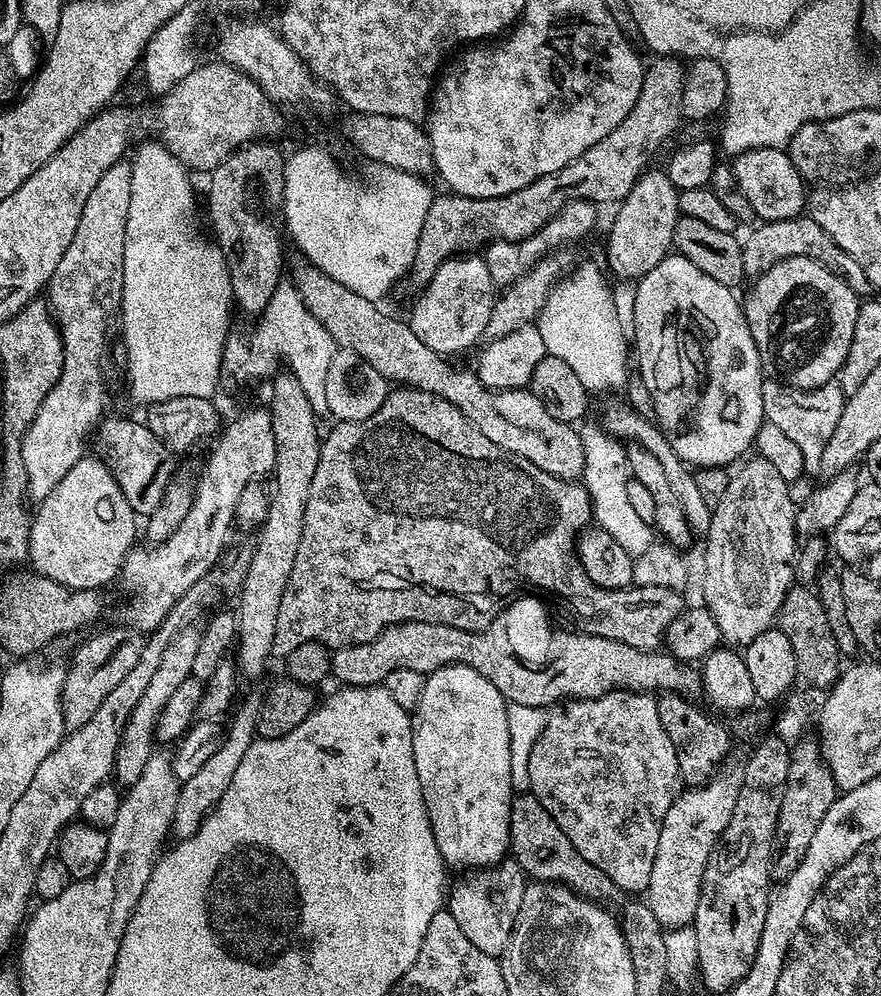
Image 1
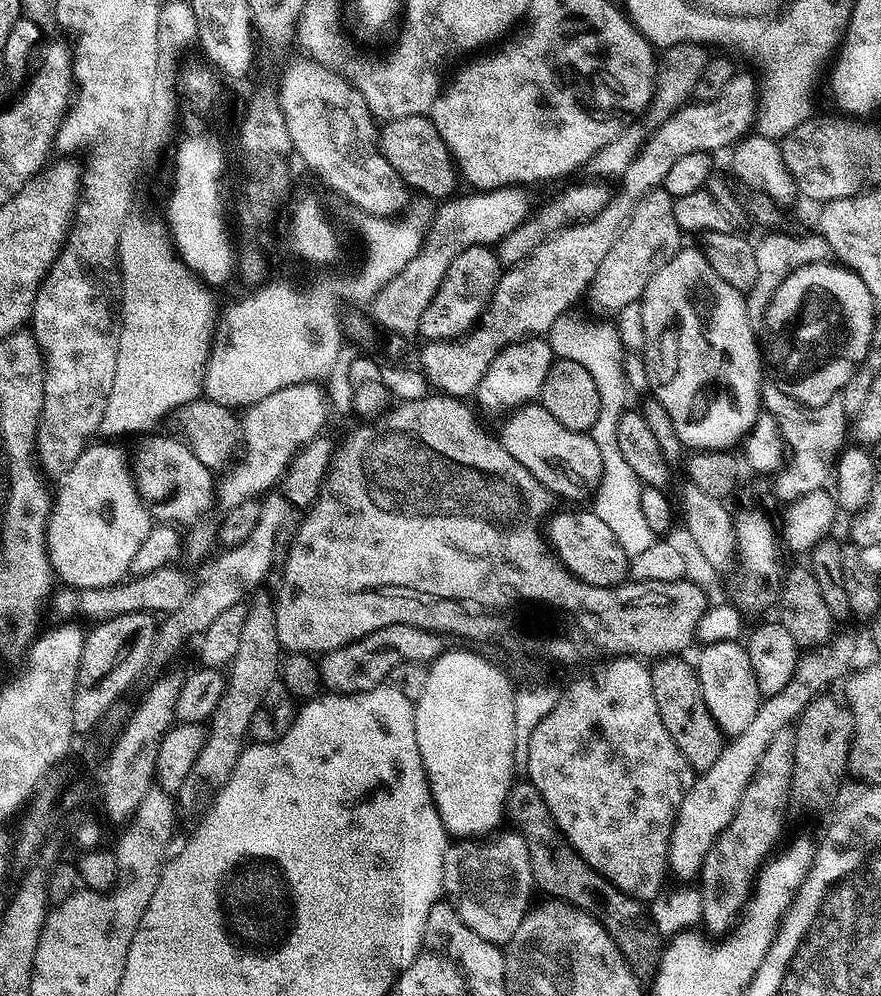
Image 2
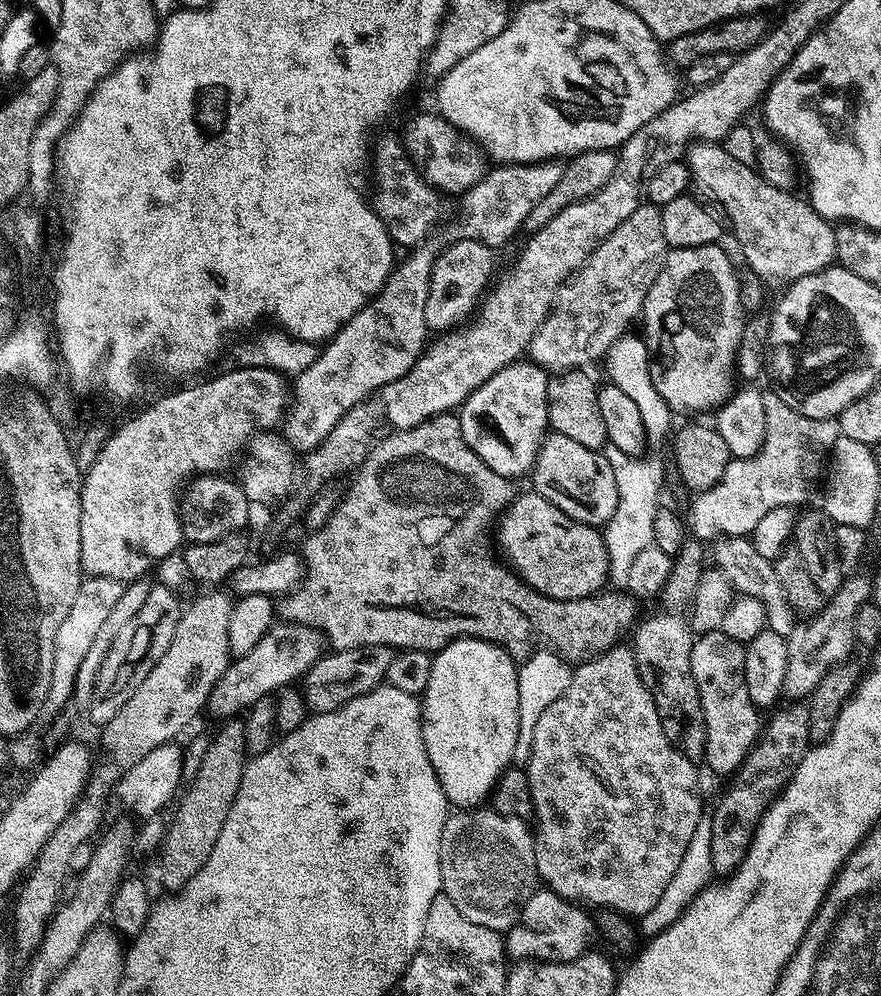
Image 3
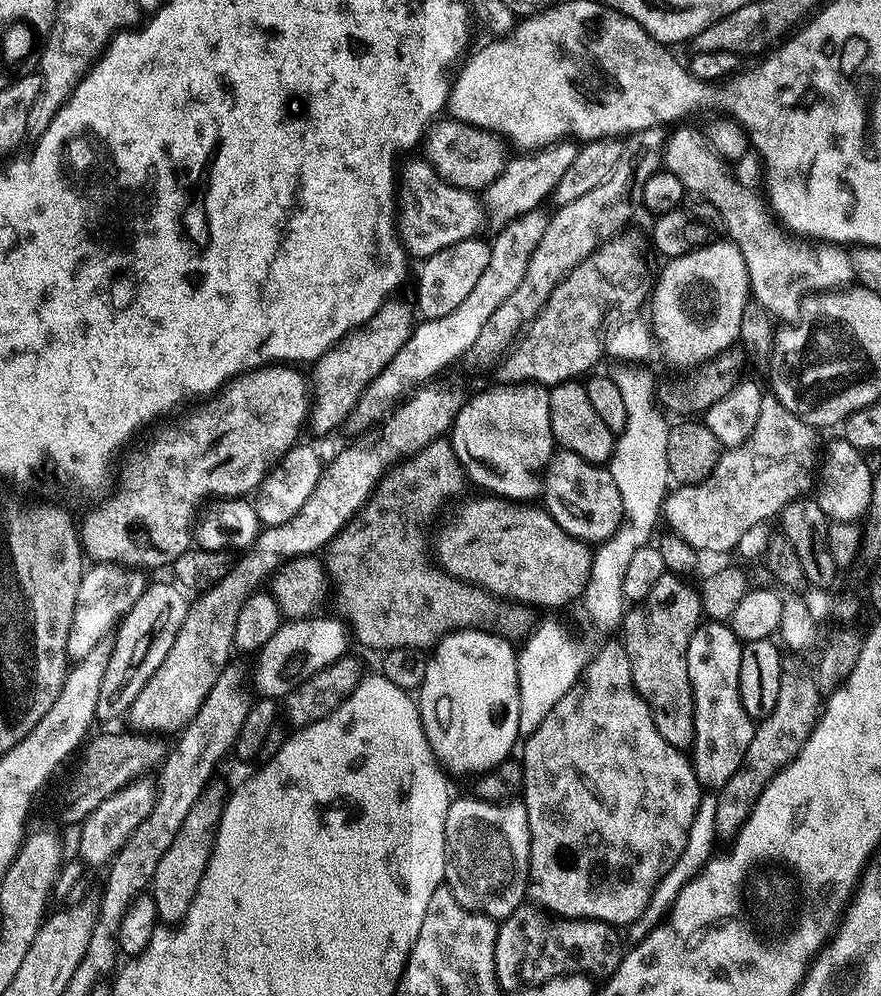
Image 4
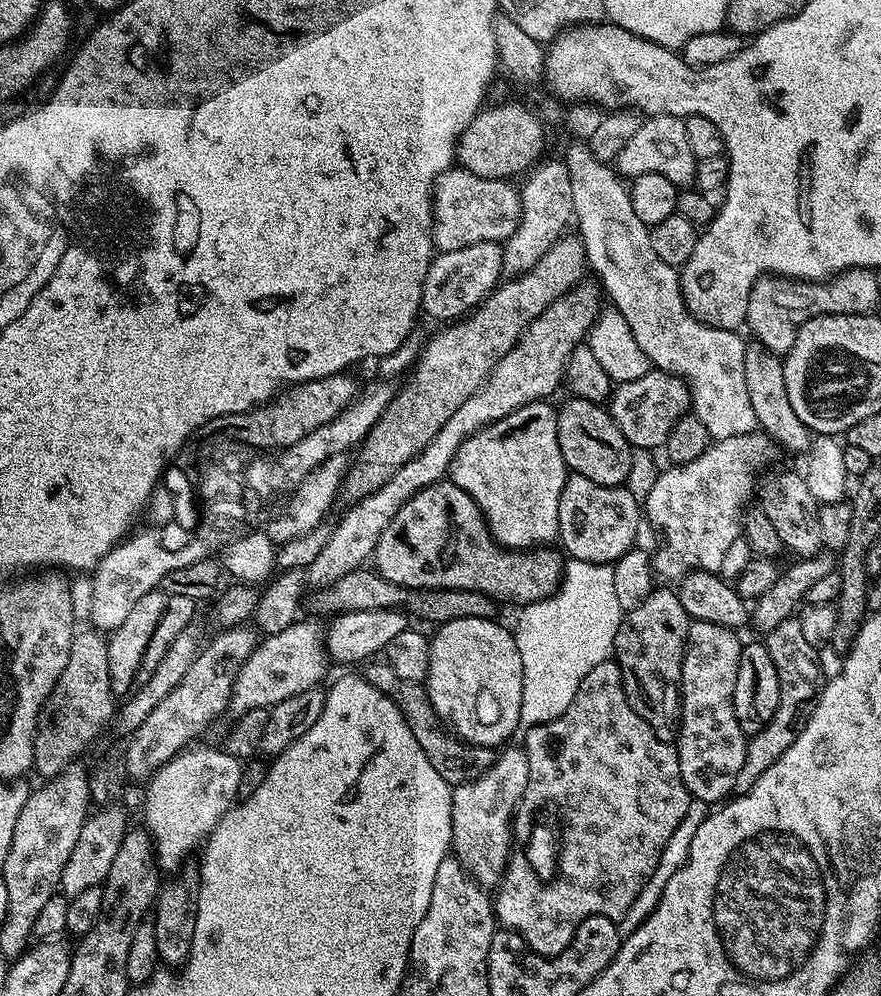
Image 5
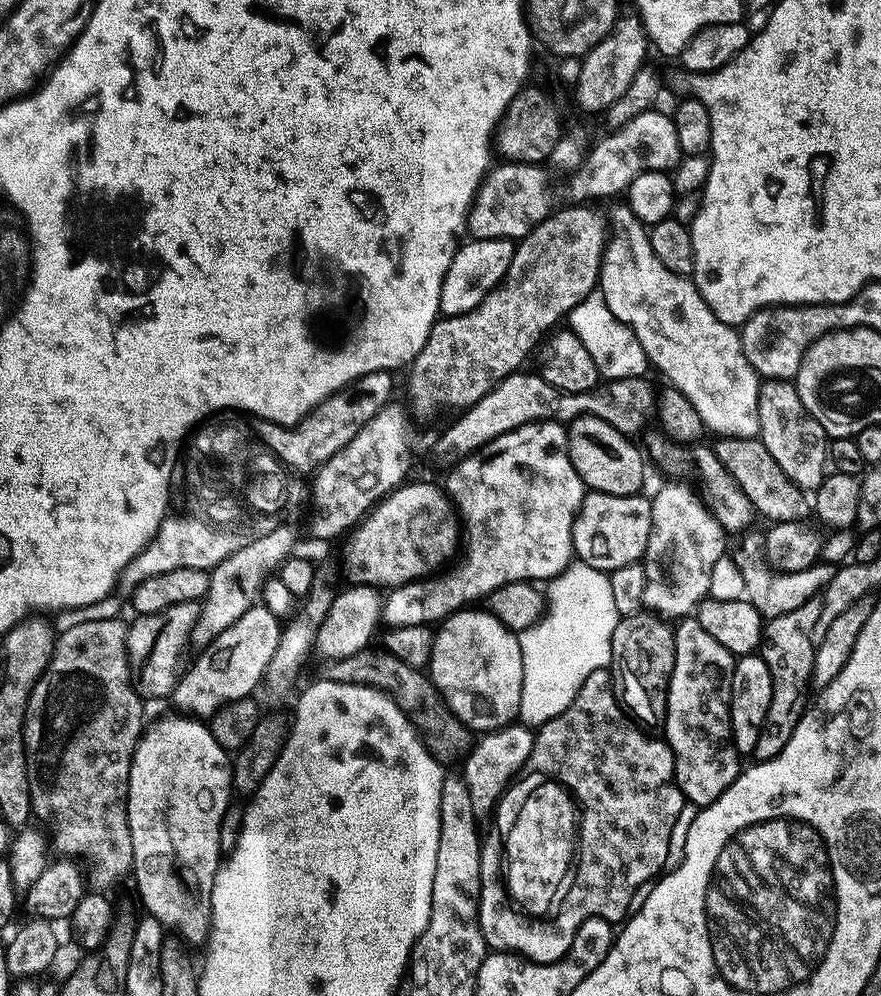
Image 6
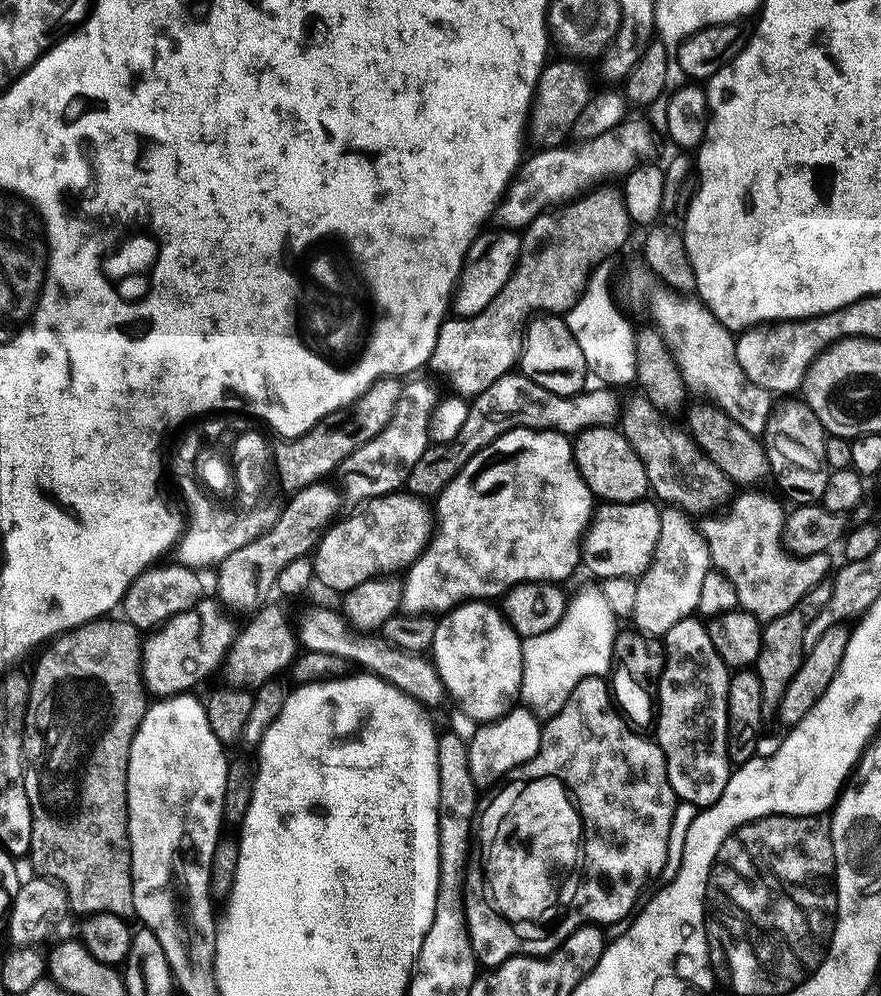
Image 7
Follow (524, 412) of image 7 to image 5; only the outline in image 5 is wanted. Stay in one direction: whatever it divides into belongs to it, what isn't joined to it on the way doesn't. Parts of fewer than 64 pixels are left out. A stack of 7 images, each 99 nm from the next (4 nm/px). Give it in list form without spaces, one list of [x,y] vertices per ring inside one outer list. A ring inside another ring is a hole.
[[[649,370],[634,382],[616,384],[607,401],[608,412],[614,418],[618,430],[632,443],[636,450],[663,449],[672,427],[684,416],[689,415],[692,407],[692,390],[687,380],[679,374]]]

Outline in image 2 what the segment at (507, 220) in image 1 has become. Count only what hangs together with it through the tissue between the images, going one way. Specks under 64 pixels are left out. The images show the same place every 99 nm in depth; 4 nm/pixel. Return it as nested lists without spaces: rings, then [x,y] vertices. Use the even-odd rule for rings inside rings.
[[[678,44],[663,49],[656,57],[656,88],[652,92],[652,100],[646,109],[648,125],[633,122],[620,133],[618,138],[614,138],[590,162],[590,168],[597,172],[600,178],[613,176],[619,178],[623,176],[626,166],[635,158],[636,151],[640,149],[642,141],[649,135],[650,129],[656,128],[666,118],[670,118],[679,108],[684,107],[693,99],[698,78],[702,78],[702,70],[706,70],[710,59],[710,52],[702,44]]]

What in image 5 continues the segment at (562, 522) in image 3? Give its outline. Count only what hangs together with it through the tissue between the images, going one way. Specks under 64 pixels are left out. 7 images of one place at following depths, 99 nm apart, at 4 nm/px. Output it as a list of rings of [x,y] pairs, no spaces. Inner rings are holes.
[[[445,478],[438,484],[431,484],[429,488],[422,489],[421,492],[413,494],[408,501],[398,510],[398,514],[394,514],[394,518],[386,526],[386,530],[382,530],[382,534],[376,543],[376,551],[374,553],[374,568],[380,573],[382,578],[386,578],[390,582],[400,584],[403,588],[413,590],[427,590],[429,588],[453,588],[454,590],[478,590],[482,594],[492,596],[497,602],[509,600],[515,606],[523,606],[525,604],[534,604],[539,600],[544,600],[548,596],[555,596],[556,589],[561,587],[563,578],[566,576],[566,564],[560,561],[561,553],[555,552],[555,547],[541,546],[538,548],[530,548],[527,550],[513,550],[505,548],[496,543],[496,539],[492,537],[492,532],[488,529],[488,523],[484,520],[484,512],[474,502],[474,498],[470,494],[466,494],[466,490],[462,490],[457,484],[452,483],[451,479]]]

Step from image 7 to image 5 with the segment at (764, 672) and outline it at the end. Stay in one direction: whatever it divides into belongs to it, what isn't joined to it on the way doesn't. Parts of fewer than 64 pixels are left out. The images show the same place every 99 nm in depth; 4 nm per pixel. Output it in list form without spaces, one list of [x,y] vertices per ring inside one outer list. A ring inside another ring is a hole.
[[[793,618],[774,626],[774,630],[766,633],[766,643],[774,670],[778,670],[778,710],[774,710],[774,718],[770,718],[768,725],[749,739],[746,758],[736,779],[735,791],[740,794],[749,792],[754,782],[758,782],[758,778],[762,778],[762,774],[770,770],[770,766],[774,766],[774,762],[778,762],[778,758],[782,758],[782,754],[794,746],[794,742],[798,742],[798,734],[802,734],[806,722],[812,717],[820,689],[826,683],[824,668],[820,665],[821,653],[810,646],[800,619]]]

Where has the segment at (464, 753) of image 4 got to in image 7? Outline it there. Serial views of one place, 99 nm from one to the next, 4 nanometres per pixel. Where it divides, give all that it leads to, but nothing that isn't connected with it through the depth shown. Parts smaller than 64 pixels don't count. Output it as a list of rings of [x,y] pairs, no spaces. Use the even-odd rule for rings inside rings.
[[[470,600],[459,604],[450,612],[443,613],[436,620],[436,629],[430,649],[430,659],[444,683],[444,691],[456,699],[456,704],[475,722],[487,722],[504,716],[511,708],[517,707],[522,686],[524,669],[524,646],[522,638],[508,625],[499,607],[491,608],[491,603],[483,600]]]

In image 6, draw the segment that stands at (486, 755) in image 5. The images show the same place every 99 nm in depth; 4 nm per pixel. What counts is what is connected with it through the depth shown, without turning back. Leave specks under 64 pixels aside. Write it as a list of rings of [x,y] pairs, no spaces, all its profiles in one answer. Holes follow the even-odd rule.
[[[380,646],[363,648],[358,654],[350,654],[350,658],[331,661],[327,667],[326,679],[330,682],[361,684],[386,693],[396,703],[398,710],[406,714],[426,750],[440,765],[449,766],[448,764],[454,763],[455,760],[463,762],[468,759],[468,753],[472,751],[474,743],[474,733],[450,710],[443,696],[433,686],[431,675],[427,671],[407,665]]]

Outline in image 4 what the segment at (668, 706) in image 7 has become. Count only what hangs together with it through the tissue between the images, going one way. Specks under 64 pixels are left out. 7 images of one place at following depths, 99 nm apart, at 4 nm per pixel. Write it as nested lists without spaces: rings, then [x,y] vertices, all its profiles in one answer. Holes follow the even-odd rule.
[[[704,622],[690,638],[686,666],[694,698],[694,742],[690,749],[692,768],[701,789],[719,790],[734,778],[746,758],[756,724],[746,714],[740,697],[740,671],[744,644],[724,622]]]

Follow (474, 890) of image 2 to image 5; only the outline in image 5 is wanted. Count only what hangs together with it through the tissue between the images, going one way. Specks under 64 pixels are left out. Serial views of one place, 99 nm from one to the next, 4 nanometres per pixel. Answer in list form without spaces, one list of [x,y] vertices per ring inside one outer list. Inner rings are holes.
[[[523,747],[507,748],[493,759],[492,765],[478,779],[457,784],[452,790],[451,849],[485,890],[495,889],[505,879],[504,867],[512,852],[512,811],[519,806],[520,799],[525,799],[528,791],[528,756]]]

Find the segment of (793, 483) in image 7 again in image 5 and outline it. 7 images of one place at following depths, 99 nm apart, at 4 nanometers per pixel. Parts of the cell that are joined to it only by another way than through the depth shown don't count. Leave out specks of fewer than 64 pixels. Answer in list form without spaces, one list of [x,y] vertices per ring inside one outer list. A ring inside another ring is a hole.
[[[755,338],[749,339],[744,346],[744,373],[746,374],[746,394],[750,394],[750,407],[754,409],[757,425],[771,436],[777,445],[789,448],[792,452],[807,453],[812,447],[813,433],[794,414],[794,406],[790,406],[790,397],[786,394],[786,374],[784,361],[779,355],[766,346],[762,346]]]

